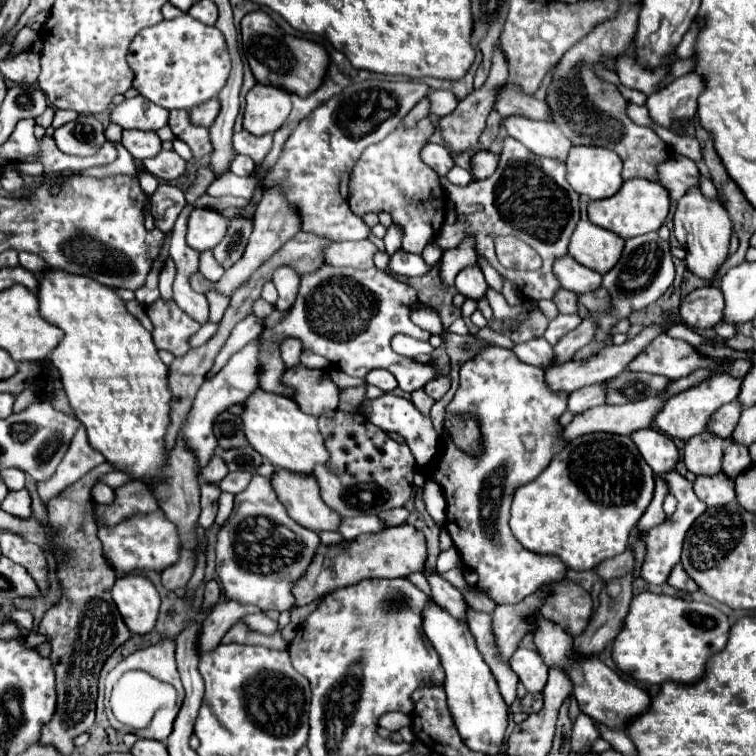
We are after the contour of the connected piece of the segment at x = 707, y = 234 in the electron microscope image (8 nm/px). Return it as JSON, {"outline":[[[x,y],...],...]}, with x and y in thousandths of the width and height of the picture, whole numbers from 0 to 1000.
{"outline":[[[914,250],[898,269],[890,287],[893,313],[901,327],[909,332],[906,351],[914,361],[930,369],[935,377],[943,377],[951,364],[951,353],[962,345],[964,316],[967,316],[967,290],[954,266],[938,266],[927,258],[925,250]]]}

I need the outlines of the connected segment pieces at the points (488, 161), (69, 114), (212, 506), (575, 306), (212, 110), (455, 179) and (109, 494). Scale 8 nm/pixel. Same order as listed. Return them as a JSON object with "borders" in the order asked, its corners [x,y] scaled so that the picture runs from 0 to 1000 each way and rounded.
{"borders":[[[[636,200],[623,210],[623,229],[631,239],[644,237],[647,231],[655,229],[657,216],[660,216],[660,205],[655,205],[649,200]]],[[[74,146],[69,167],[75,171],[91,160],[99,160],[102,155],[103,151],[95,146]]],[[[274,636],[266,639],[266,681],[263,681],[263,694],[269,700],[276,700],[282,694],[282,689],[284,689],[290,655],[292,655],[290,642],[282,642],[282,639],[274,639]]],[[[739,382],[737,385],[737,393],[731,396],[731,401],[737,403],[739,414],[766,414],[766,401],[763,401],[763,390],[761,388],[753,388],[747,382]]],[[[287,131],[274,134],[271,139],[261,139],[258,144],[253,144],[253,147],[250,147],[250,160],[253,160],[255,165],[276,168],[276,165],[282,163],[282,157],[287,155],[287,144],[290,144]]],[[[599,221],[594,229],[591,229],[591,237],[599,242],[599,245],[618,245],[623,239],[623,229],[618,224],[610,224],[610,221]]],[[[128,639],[128,642],[123,642],[120,652],[123,652],[123,660],[128,660],[128,665],[139,665],[142,660],[149,660],[149,647],[142,644],[139,639]]]]}

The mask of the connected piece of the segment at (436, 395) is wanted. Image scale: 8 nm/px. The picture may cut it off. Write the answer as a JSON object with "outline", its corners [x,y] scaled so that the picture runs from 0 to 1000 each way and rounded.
{"outline":[[[583,496],[583,499],[573,501],[573,504],[567,504],[560,515],[562,515],[562,520],[565,520],[570,528],[581,530],[581,528],[594,517],[594,512],[597,512],[597,501],[594,501],[594,496]]]}

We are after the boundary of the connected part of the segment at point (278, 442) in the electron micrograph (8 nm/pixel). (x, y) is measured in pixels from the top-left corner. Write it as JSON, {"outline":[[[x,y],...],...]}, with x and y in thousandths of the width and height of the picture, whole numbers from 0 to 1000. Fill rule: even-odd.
{"outline":[[[343,515],[335,520],[335,525],[329,525],[324,544],[316,552],[321,554],[329,589],[335,589],[335,594],[340,594],[340,599],[345,599],[361,618],[398,626],[403,631],[417,631],[414,618],[435,612],[435,597],[422,570],[419,552],[398,546],[390,530]]]}

